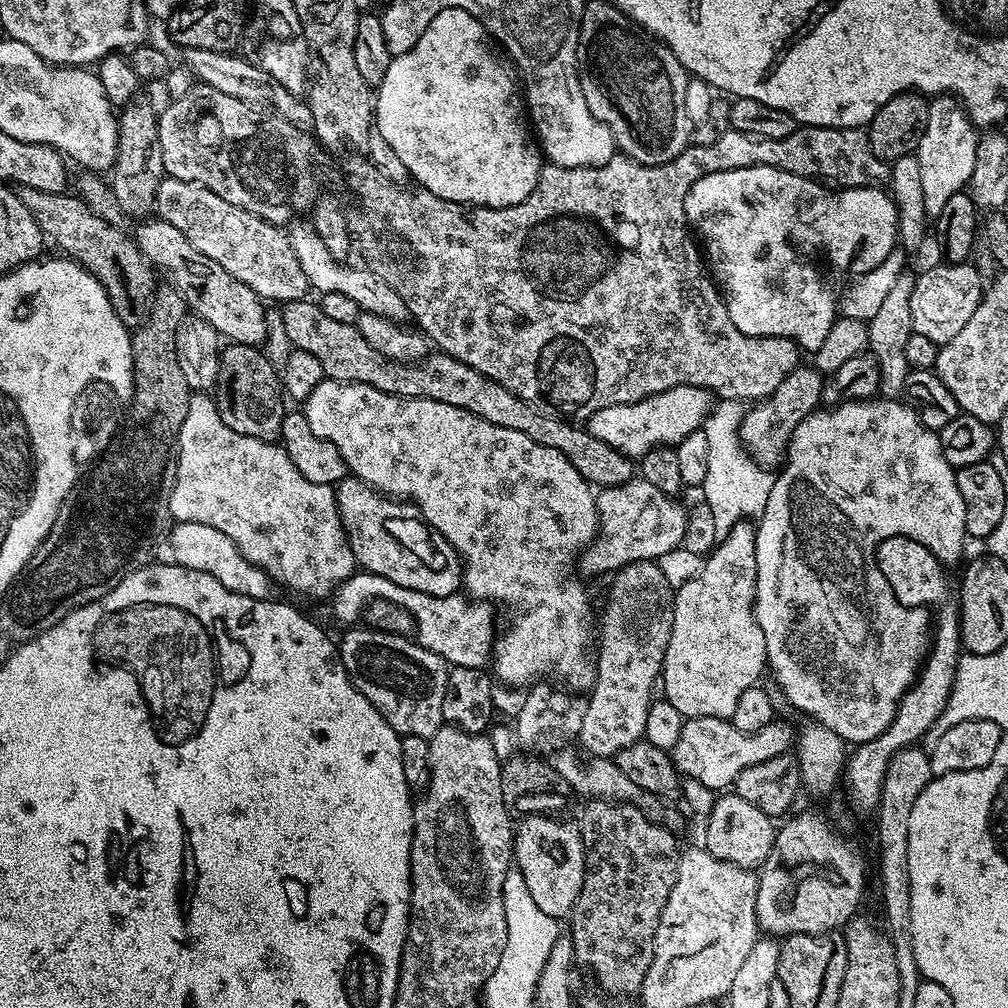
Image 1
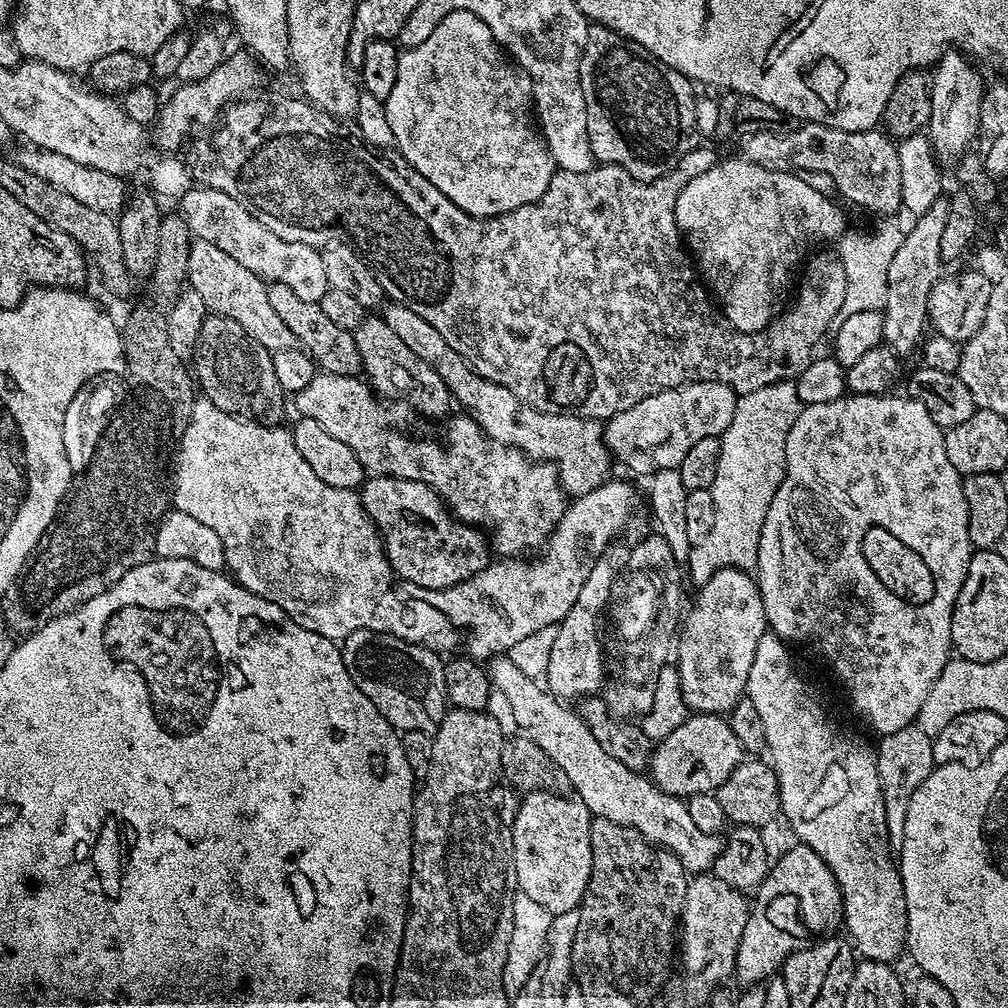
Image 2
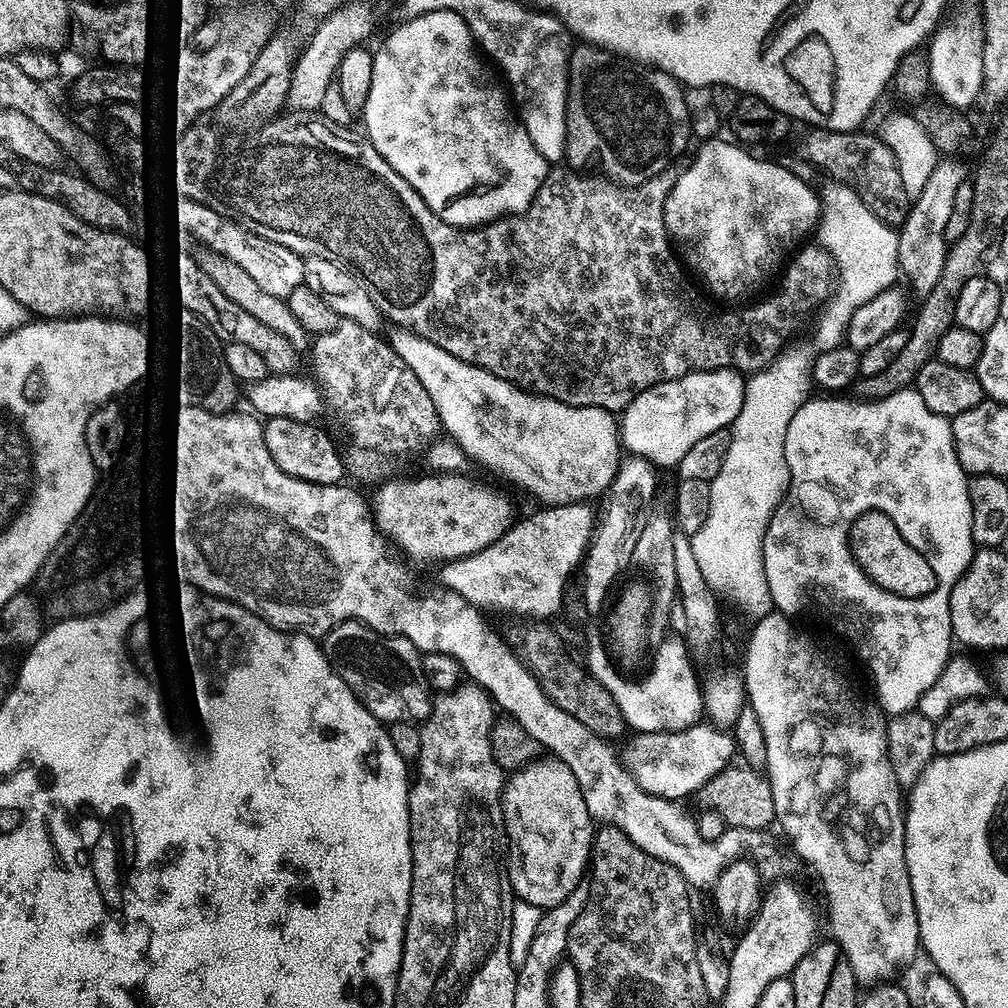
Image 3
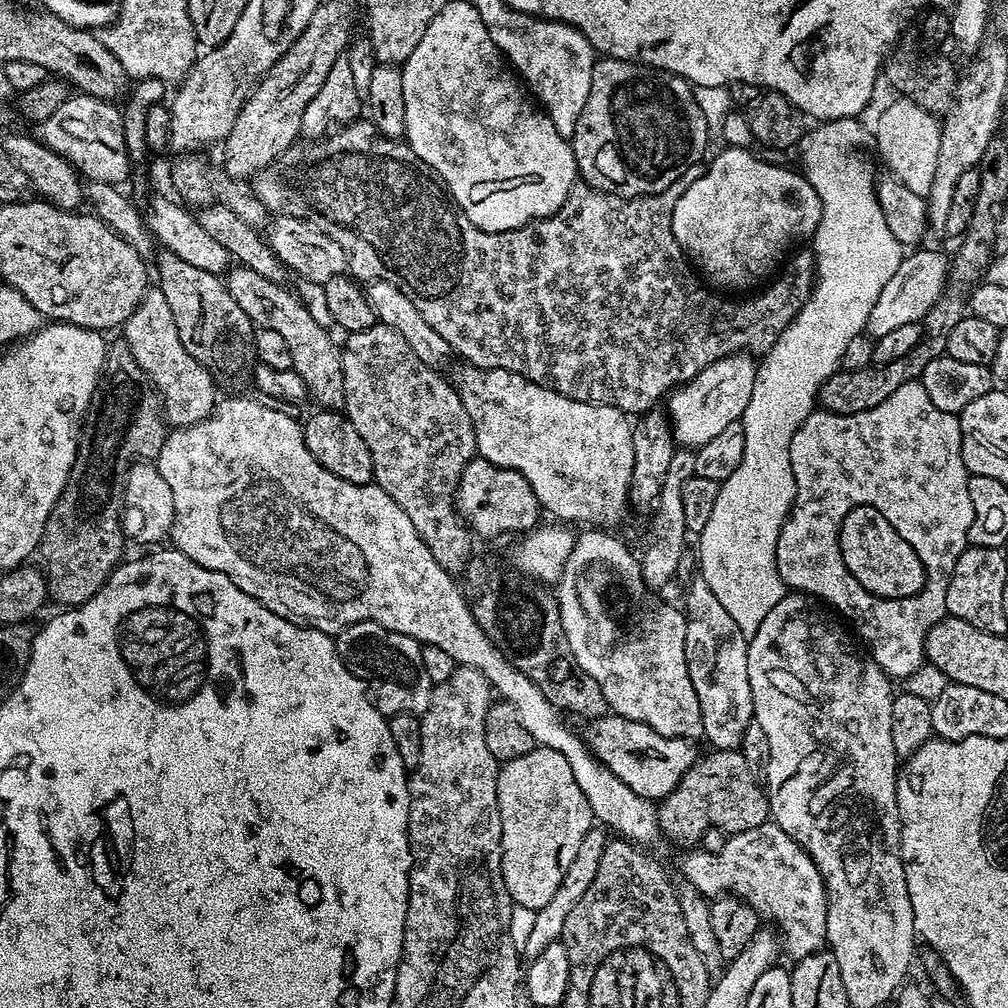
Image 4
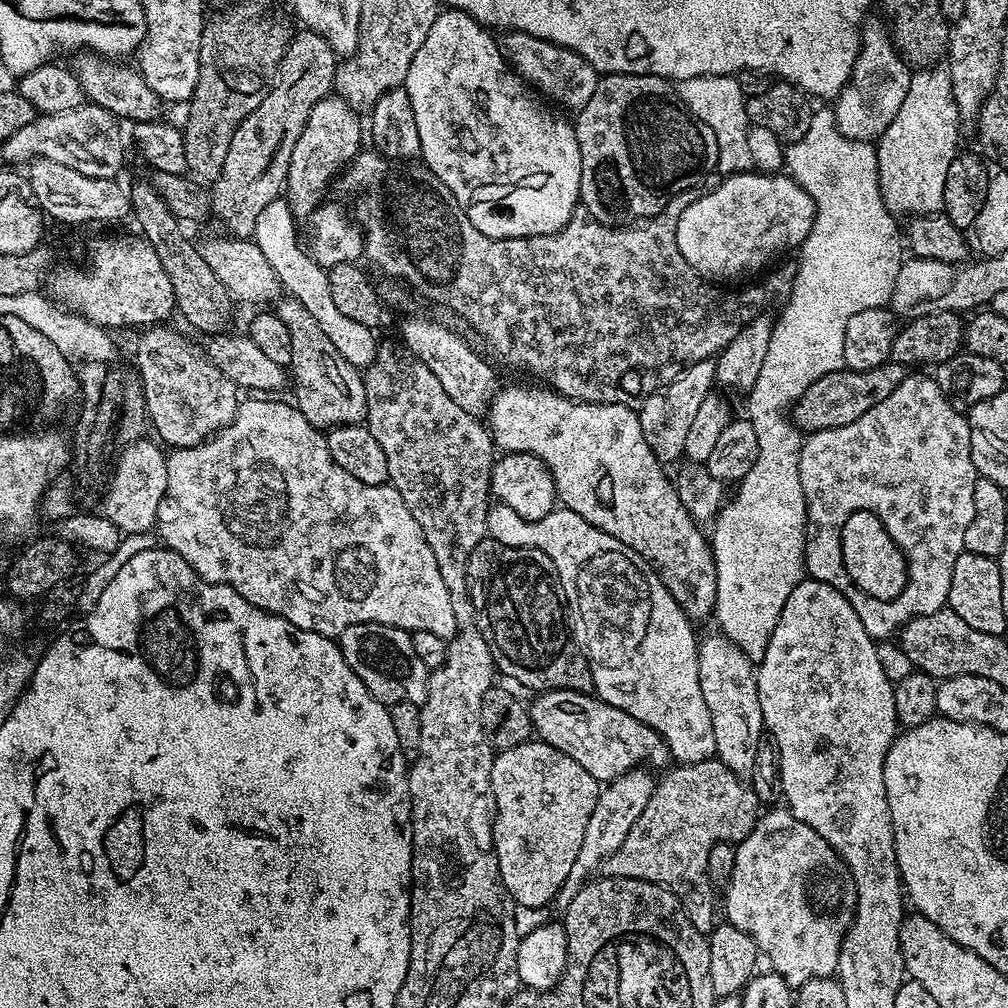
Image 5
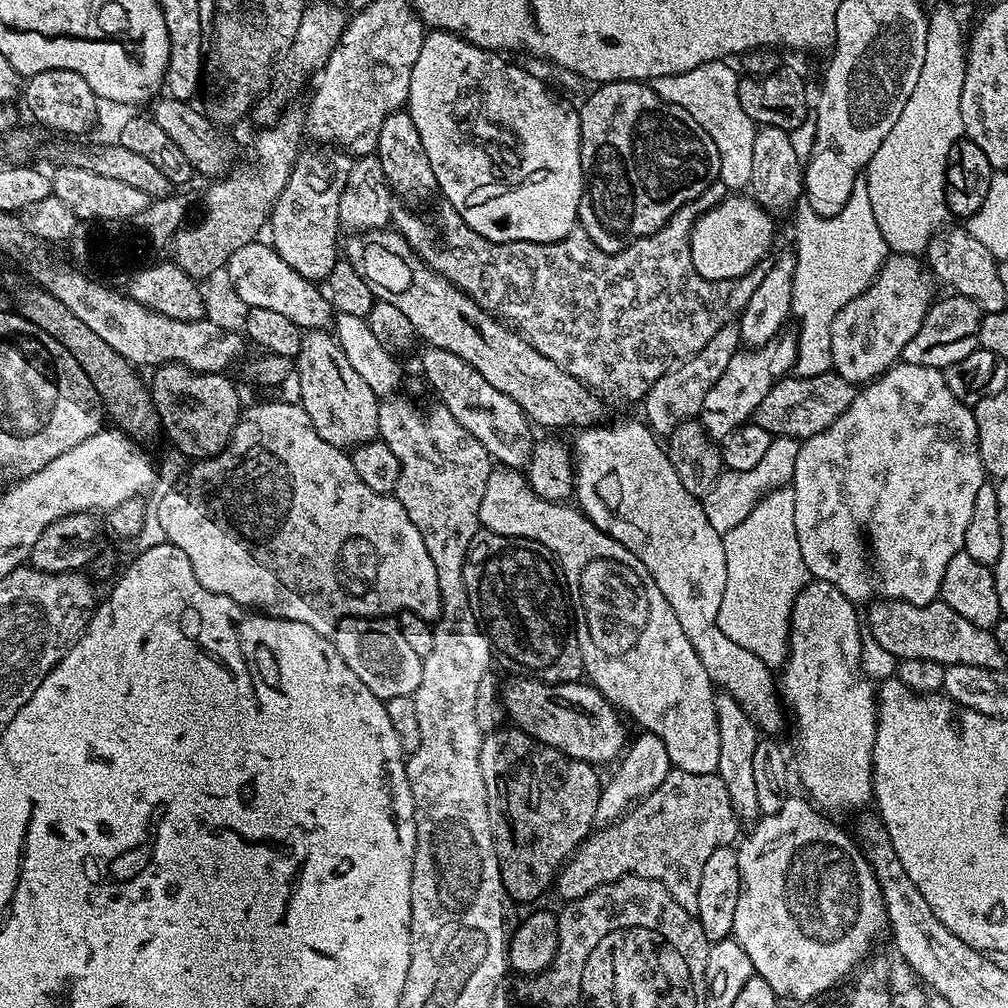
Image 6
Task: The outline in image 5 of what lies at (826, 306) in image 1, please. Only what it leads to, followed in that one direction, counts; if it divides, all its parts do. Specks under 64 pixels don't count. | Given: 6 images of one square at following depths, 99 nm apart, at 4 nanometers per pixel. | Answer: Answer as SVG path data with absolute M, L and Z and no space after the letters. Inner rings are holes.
M749 170L723 177L719 182L721 184L710 189L705 196L692 201L689 199L685 203L676 227L678 250L682 250L682 258L686 258L686 262L690 262L692 269L703 276L705 281L721 280L724 283L721 285L736 286L739 280L751 281L759 277L769 267L767 264L778 259L783 252L795 253L799 249L814 226L816 203L787 174L765 174Z

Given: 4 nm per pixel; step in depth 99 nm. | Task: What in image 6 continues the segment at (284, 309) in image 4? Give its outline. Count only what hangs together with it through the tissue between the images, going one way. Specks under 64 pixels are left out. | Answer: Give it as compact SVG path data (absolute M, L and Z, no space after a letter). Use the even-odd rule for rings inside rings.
M312 330L305 335L294 372L297 377L300 375L299 403L306 410L314 430L318 430L326 442L335 448L351 450L357 444L365 444L379 437L378 397L365 379L350 366L331 331Z

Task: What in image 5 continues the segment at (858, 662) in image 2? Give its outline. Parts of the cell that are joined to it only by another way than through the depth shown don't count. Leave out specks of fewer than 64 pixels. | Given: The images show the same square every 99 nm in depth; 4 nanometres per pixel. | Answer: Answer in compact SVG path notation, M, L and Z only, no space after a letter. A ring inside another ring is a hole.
M910 374L890 398L878 402L874 410L866 410L858 422L811 433L800 445L798 474L802 478L802 494L808 511L804 545L807 575L838 589L854 606L858 618L862 618L862 626L866 626L873 640L883 642L887 636L895 637L908 620L934 614L947 605L950 574L954 574L954 562L965 552L966 526L970 526L970 518L974 518L974 486L978 473L970 450L968 417L950 406L942 390L938 390L935 378ZM861 510L870 510L870 514L886 526L886 534L894 538L904 555L908 581L896 600L870 598L870 594L854 586L844 569L840 528L846 526L846 518Z

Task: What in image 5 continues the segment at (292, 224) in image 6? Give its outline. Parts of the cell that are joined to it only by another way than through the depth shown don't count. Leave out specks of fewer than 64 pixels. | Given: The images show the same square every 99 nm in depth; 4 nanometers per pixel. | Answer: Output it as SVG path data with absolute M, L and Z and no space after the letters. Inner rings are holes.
M329 94L312 107L294 151L290 155L290 170L286 199L296 218L308 218L325 199L328 183L349 167L361 151L362 130L357 112L344 97Z

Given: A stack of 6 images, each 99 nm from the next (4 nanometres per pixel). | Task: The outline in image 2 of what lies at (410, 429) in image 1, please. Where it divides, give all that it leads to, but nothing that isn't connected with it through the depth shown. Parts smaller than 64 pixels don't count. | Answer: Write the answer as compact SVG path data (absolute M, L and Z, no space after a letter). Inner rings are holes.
M321 371L314 380L316 388L324 388L324 392L316 392L314 422L334 434L334 438L346 442L346 446L350 446L350 450L358 454L358 462L362 462L365 473L397 476L403 480L417 480L430 485L452 515L463 524L470 524L481 530L492 528L490 548L497 557L520 558L547 545L548 537L556 529L566 507L566 493L560 485L560 471L555 464L549 464L546 460L533 460L519 448L491 440L478 426L478 422L474 422L467 414L454 417L441 430L437 440L419 440L408 433L414 412L407 403L385 402L363 379L354 376L339 376Z

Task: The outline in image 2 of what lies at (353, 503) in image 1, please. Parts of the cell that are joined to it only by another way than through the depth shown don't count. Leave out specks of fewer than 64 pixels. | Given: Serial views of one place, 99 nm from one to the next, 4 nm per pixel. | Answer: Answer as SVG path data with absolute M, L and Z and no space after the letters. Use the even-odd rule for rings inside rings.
M369 475L359 489L364 513L376 525L384 542L388 565L397 577L409 580L416 588L449 588L460 580L468 580L490 563L490 544L481 529L463 524L452 515L432 487L417 480L403 480L397 476Z

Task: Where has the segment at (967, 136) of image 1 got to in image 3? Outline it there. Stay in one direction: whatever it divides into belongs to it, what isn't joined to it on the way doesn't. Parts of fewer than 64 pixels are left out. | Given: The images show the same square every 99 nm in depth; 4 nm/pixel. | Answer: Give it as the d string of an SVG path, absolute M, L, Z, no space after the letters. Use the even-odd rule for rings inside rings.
M979 3L964 4L952 16L952 21L941 23L927 47L931 87L943 98L943 103L957 110L965 110L982 96L982 50L984 49L984 18Z

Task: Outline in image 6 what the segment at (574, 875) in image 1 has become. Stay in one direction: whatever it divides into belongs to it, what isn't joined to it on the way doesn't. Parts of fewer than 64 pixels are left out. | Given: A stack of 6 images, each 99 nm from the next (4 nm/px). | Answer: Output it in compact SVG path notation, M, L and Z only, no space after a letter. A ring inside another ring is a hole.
M515 726L485 735L480 765L502 882L513 901L536 900L553 887L562 862L593 831L602 776L600 780L593 765L570 758Z

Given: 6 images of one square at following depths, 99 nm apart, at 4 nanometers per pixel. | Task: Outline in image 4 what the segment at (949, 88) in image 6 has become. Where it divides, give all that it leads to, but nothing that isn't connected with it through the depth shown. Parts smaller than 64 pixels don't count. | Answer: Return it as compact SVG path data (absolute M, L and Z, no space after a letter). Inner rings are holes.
M896 98L896 101L876 120L874 144L884 159L889 173L900 180L906 190L927 197L930 182L934 182L934 170L938 163L938 146L940 145L941 121L932 113L918 106L912 100Z

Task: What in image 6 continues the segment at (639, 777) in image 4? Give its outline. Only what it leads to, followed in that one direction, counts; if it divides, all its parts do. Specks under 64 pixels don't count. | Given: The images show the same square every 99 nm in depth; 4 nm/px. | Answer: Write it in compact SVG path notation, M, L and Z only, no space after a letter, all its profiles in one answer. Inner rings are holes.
M516 678L502 695L507 715L516 719L515 727L570 758L593 766L611 765L625 751L624 724L616 717L617 709L591 683L544 684L531 678Z

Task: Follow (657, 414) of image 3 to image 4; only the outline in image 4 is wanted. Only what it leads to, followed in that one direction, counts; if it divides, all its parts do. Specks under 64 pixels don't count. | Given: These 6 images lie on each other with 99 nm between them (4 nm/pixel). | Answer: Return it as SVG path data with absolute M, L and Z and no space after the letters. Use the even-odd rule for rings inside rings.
M727 353L718 362L700 371L692 381L675 389L667 401L675 443L684 448L697 448L714 438L719 431L726 430L726 426L737 423L749 405L757 367L749 353Z

